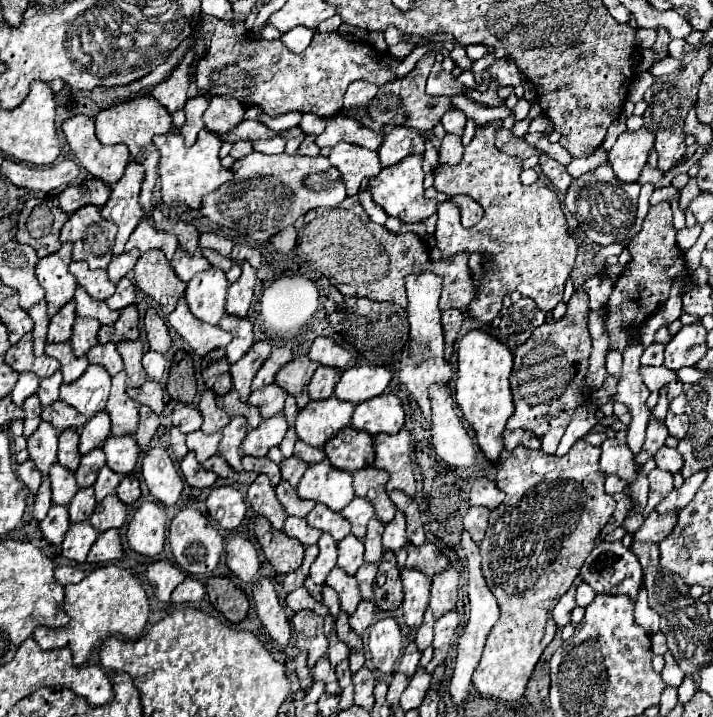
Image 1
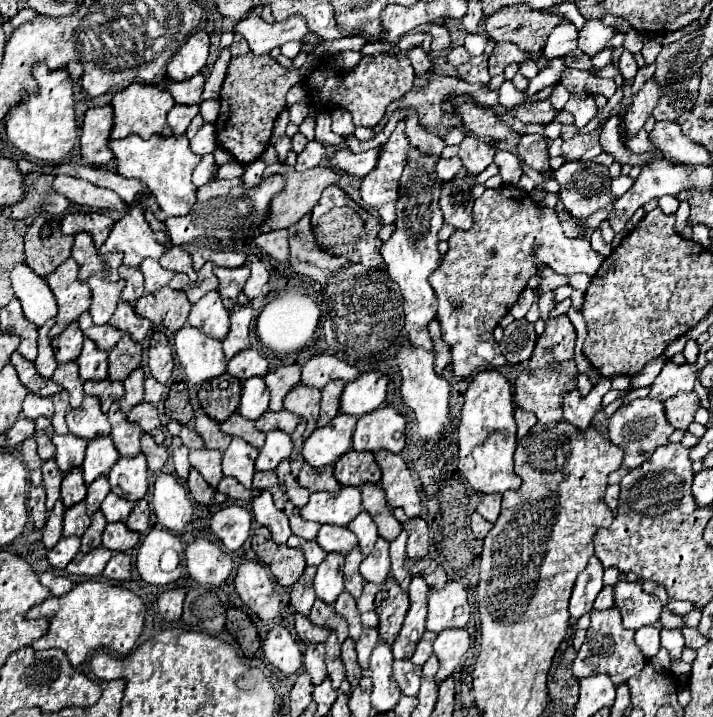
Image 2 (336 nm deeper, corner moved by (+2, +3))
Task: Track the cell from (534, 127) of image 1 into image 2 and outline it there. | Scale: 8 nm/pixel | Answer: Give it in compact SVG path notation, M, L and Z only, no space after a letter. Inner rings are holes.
M524 134L518 142L518 156L524 164L534 168L540 174L550 174L548 164L548 146L550 138L544 138L540 134Z

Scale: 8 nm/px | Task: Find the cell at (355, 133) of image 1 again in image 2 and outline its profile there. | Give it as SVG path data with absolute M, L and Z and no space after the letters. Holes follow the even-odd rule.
M318 140L308 142L308 146L298 154L296 170L302 172L302 170L308 170L312 166L318 166L326 158L326 154L328 154L328 150L326 150L326 146L322 142L318 142Z

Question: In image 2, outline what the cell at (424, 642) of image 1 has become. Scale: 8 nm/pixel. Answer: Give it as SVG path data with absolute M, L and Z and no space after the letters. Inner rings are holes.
M424 632L424 636L422 636L422 640L418 642L418 646L416 646L416 652L414 652L414 656L410 658L414 664L418 664L418 666L422 666L428 658L430 658L430 654L432 654L432 644L434 644L434 638L436 638L436 634L434 632Z

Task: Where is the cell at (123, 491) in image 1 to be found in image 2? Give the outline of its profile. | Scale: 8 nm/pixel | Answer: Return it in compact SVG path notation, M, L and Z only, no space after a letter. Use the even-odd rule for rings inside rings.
M138 500L134 504L134 510L130 512L126 526L134 532L146 532L148 530L148 520L150 520L150 510L148 510L148 502L146 500Z

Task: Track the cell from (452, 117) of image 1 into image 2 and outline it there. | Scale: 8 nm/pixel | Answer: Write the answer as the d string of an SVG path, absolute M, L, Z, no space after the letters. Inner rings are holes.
M466 134L466 138L462 140L460 144L460 152L458 156L462 158L462 164L464 168L468 170L470 176L476 176L480 174L488 164L492 164L492 158L494 158L494 146L486 144L484 140L472 136L472 134Z

